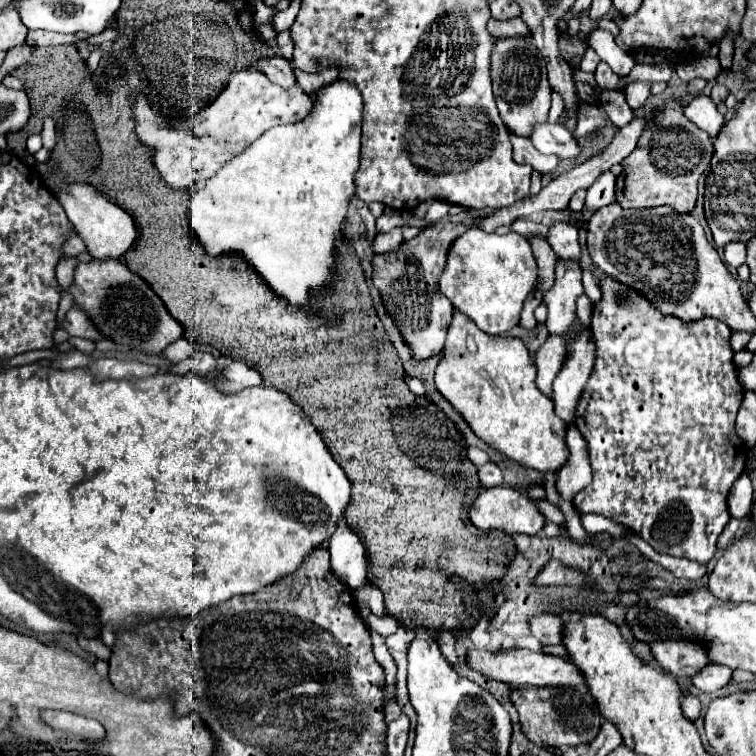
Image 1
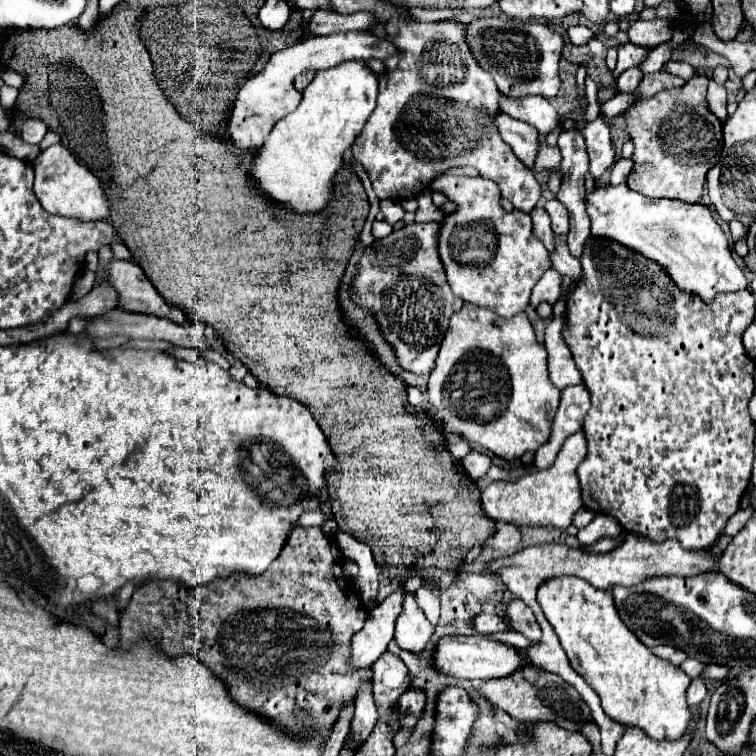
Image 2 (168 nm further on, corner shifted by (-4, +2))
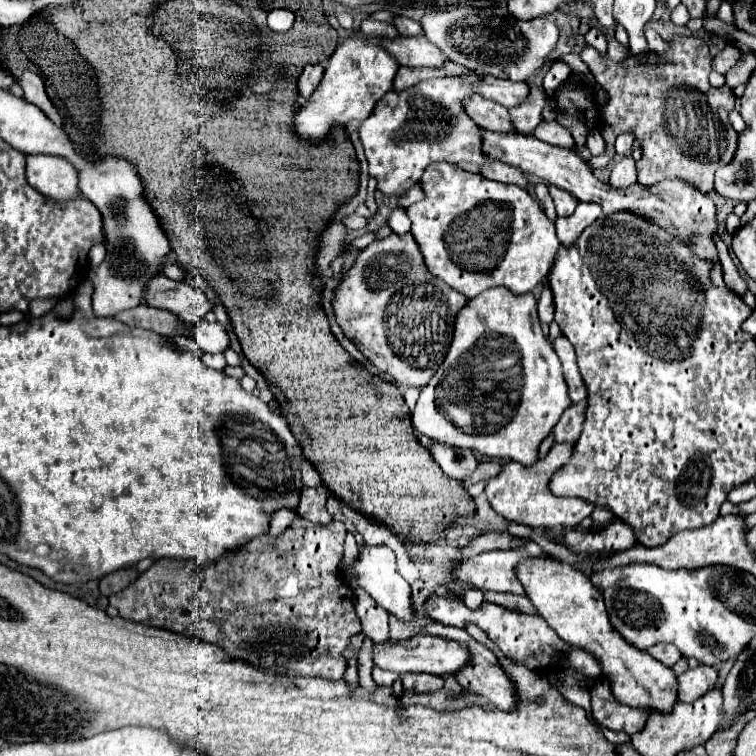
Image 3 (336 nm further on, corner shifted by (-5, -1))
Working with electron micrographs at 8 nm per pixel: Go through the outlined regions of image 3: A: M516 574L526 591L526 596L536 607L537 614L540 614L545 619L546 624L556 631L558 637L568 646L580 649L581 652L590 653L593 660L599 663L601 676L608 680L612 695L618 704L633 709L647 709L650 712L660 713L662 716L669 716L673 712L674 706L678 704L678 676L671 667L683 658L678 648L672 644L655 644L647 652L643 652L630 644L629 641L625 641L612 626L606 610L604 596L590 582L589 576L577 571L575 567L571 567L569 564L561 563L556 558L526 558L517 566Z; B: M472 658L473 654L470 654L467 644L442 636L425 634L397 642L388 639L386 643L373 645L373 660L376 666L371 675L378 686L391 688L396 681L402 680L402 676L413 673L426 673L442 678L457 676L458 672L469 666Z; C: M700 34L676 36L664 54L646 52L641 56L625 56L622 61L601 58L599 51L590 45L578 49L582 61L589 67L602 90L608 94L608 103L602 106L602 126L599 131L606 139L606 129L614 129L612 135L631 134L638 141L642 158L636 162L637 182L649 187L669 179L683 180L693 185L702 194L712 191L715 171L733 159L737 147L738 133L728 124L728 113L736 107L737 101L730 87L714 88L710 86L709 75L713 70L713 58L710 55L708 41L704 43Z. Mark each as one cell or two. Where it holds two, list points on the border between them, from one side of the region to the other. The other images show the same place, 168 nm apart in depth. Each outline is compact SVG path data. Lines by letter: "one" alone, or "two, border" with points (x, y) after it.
A: two, border (646, 652), (658, 660), (670, 668)
B: two, border (375, 667), (378, 666), (382, 669), (396, 672), (401, 676)
C: one

